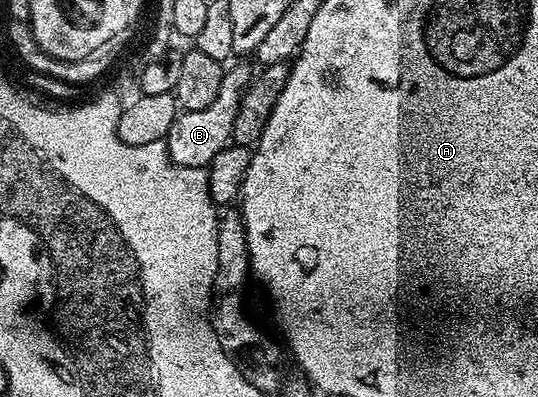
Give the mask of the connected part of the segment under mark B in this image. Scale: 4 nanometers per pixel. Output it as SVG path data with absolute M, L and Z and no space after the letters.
M240 61L237 67L229 66L225 70L221 88L218 89L218 96L215 97L213 104L208 105L204 110L192 110L177 114L174 124L170 127L168 138L165 140L172 162L180 167L207 168L212 159L226 146L229 146L234 117L238 117L240 97L254 78L253 68L248 68L244 63L247 62Z

